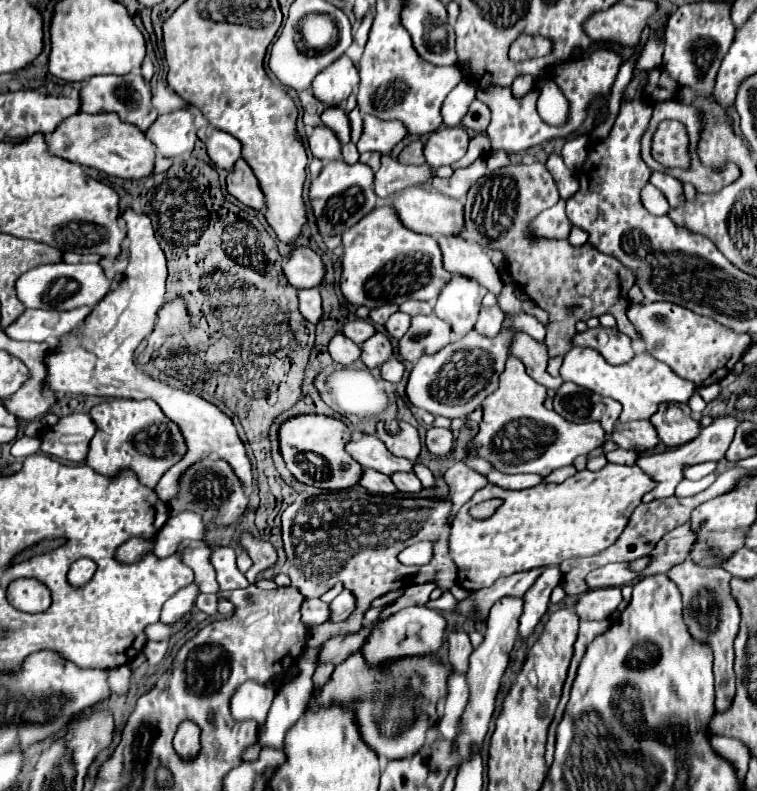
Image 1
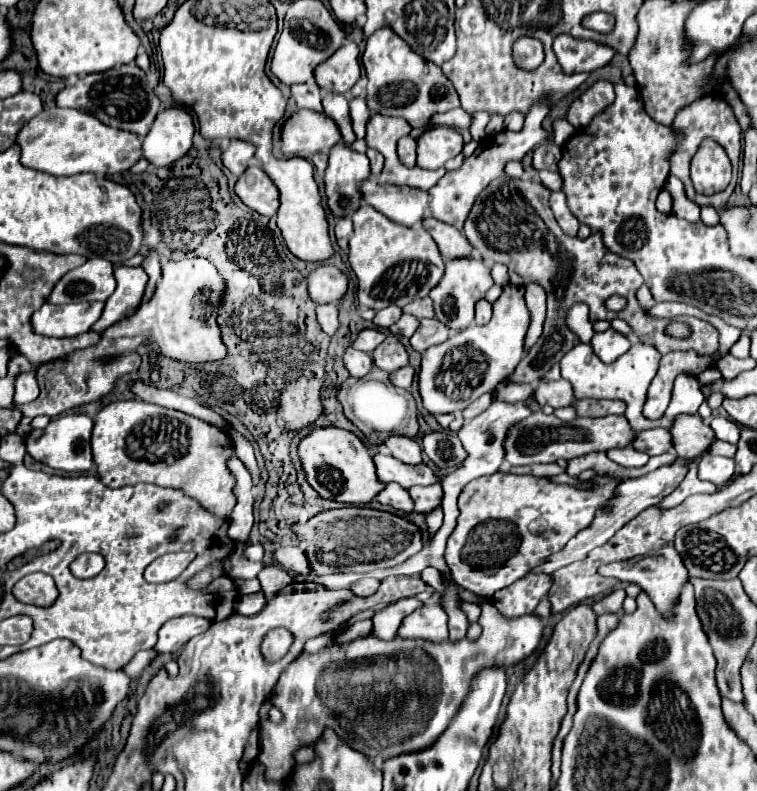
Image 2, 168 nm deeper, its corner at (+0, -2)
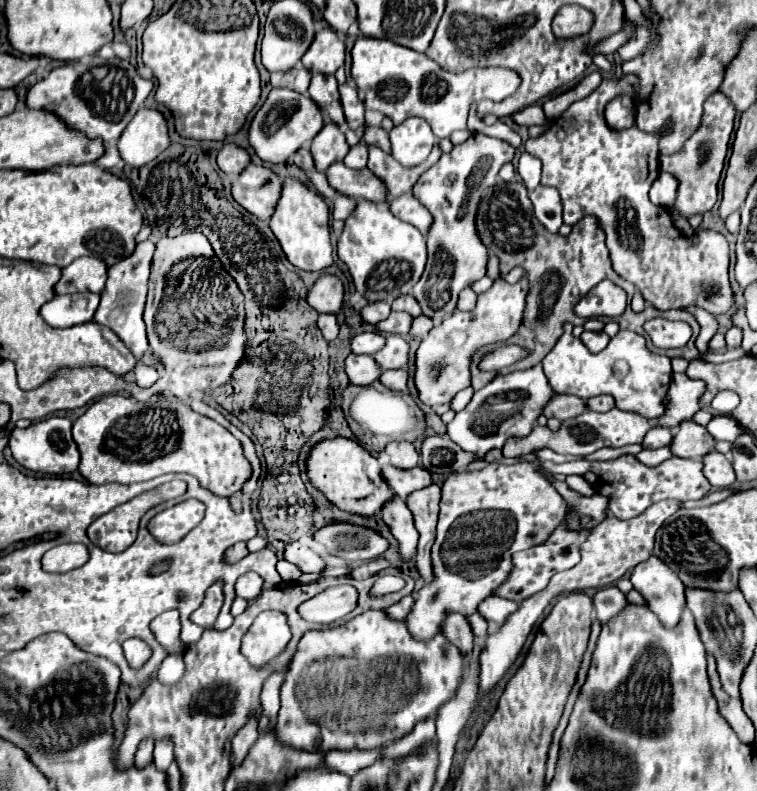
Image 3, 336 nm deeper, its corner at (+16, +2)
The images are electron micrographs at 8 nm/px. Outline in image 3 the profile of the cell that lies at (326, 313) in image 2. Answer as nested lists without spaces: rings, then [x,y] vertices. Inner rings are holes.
[[[318,314],[316,326],[320,328],[320,332],[322,332],[322,336],[326,340],[334,340],[338,336],[338,324],[336,324],[336,316],[334,314]]]

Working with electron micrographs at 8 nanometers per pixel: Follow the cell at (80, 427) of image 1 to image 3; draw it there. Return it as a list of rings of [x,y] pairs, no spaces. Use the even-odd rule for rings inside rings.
[[[50,416],[46,420],[32,422],[28,428],[14,428],[10,432],[10,450],[18,464],[24,468],[30,468],[32,472],[42,474],[72,474],[78,470],[80,464],[80,452],[76,448],[76,442],[72,440],[72,422],[62,416]]]

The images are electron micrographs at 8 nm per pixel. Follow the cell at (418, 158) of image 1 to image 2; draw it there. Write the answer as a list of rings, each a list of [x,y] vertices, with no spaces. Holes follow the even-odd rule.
[[[402,136],[398,140],[398,156],[402,164],[414,166],[416,164],[416,140],[410,136]]]

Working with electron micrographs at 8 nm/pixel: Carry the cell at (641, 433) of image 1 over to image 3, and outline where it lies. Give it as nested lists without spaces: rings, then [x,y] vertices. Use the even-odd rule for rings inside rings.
[[[652,428],[646,432],[642,446],[644,448],[662,448],[672,442],[672,430],[670,428]]]

